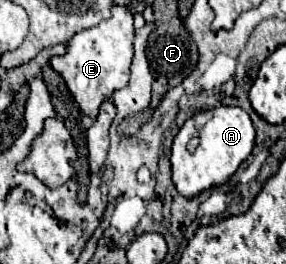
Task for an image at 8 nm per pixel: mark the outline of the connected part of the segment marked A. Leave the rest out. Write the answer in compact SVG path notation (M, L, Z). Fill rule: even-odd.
M220 106L218 114L208 118L208 122L202 126L198 148L194 152L188 152L186 146L194 132L196 132L194 118L188 118L180 128L180 132L174 136L174 144L172 144L172 158L170 158L172 180L176 190L184 198L194 198L214 186L226 184L234 176L238 166L252 154L254 138L256 138L256 130L252 126L250 116L238 106Z

